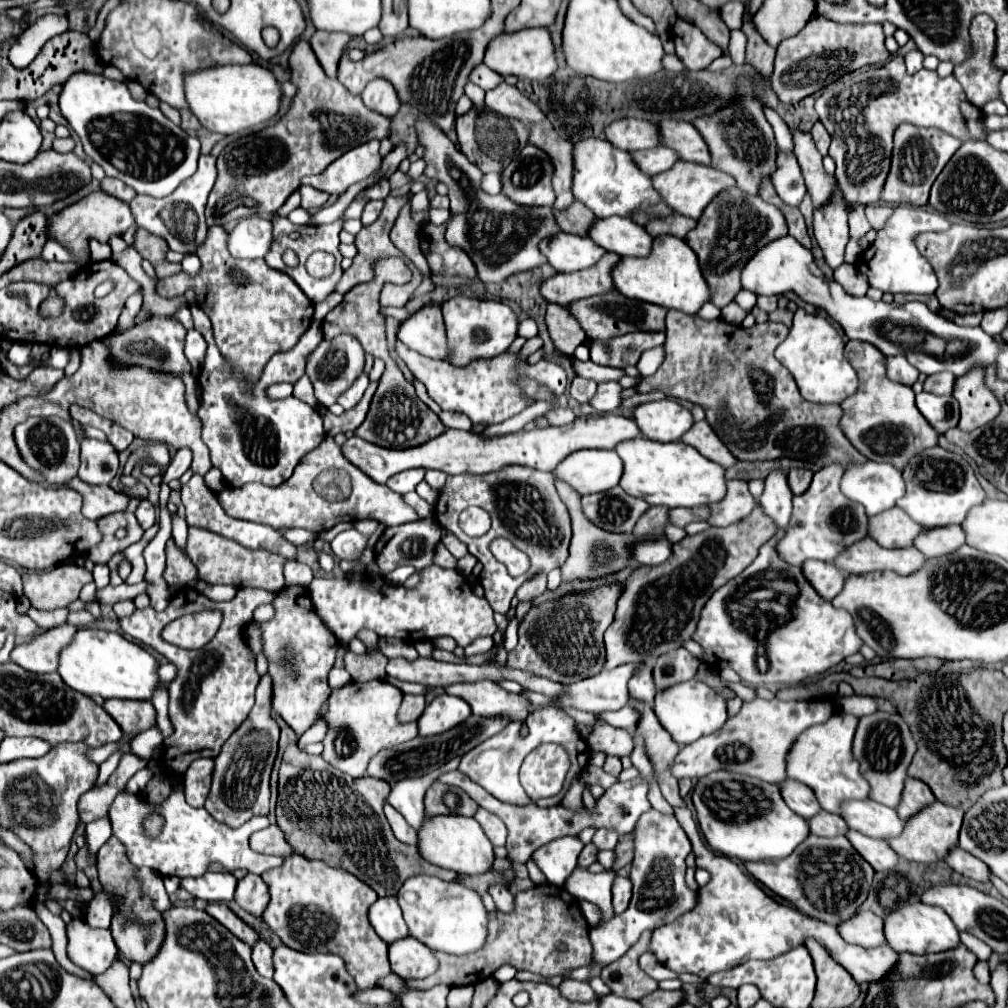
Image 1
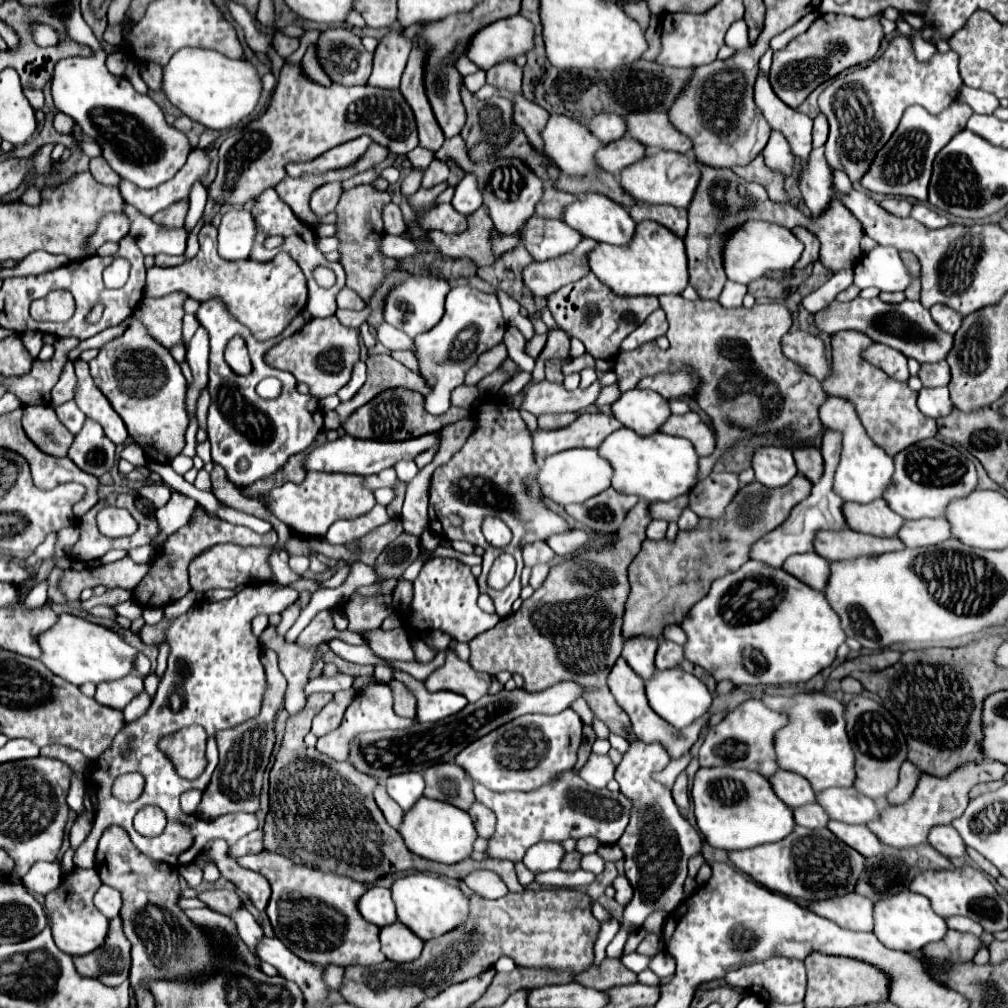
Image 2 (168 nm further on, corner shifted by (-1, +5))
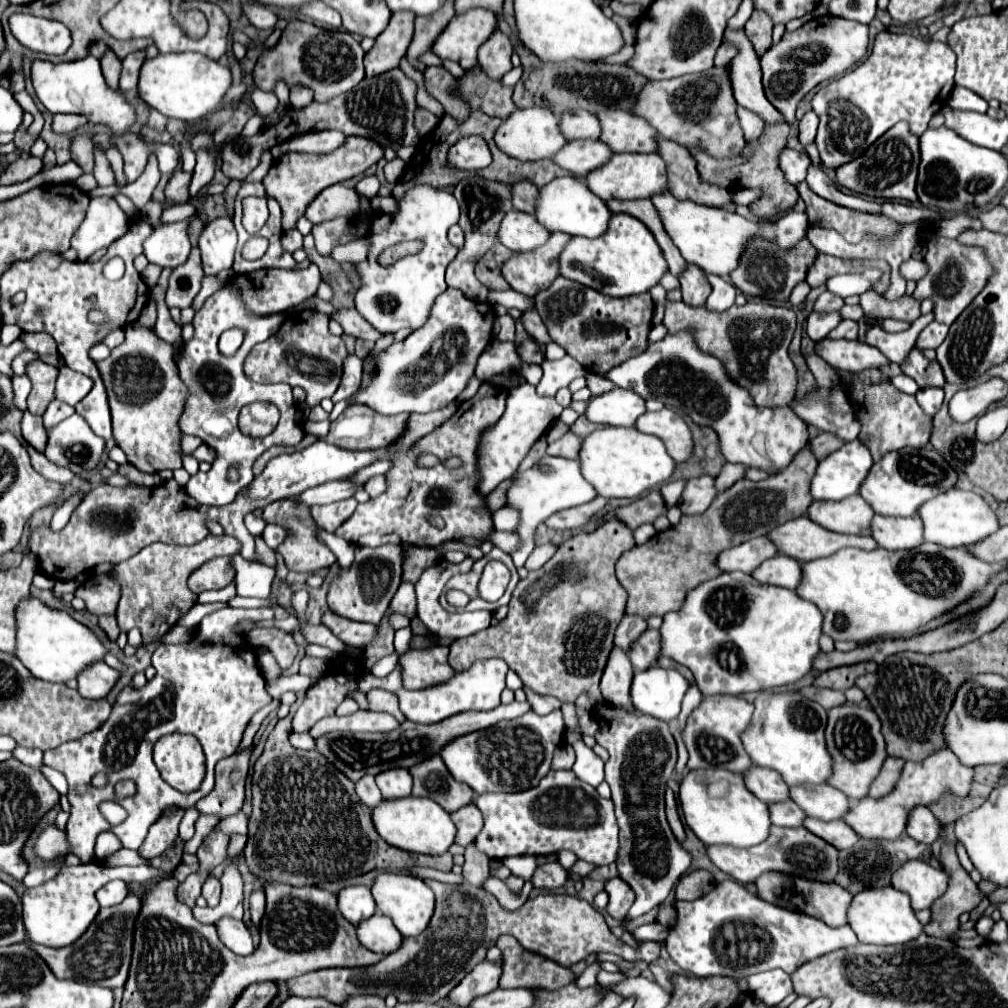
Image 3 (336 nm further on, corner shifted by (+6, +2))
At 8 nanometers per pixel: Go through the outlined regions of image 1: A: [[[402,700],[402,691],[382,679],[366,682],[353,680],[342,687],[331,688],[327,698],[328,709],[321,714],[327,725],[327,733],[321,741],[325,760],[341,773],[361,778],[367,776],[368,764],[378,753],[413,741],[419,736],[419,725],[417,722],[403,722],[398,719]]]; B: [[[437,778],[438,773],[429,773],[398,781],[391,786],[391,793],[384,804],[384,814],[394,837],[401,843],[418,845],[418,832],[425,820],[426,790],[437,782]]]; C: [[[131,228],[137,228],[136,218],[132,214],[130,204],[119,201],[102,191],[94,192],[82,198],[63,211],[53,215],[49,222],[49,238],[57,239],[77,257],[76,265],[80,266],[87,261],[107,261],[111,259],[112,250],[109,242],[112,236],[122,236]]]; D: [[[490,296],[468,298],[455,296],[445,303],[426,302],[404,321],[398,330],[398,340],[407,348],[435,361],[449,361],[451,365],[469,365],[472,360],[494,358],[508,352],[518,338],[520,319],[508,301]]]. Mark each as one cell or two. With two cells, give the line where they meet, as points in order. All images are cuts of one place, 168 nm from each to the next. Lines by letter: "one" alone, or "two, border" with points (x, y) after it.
A: one
B: two, border (386, 802), (401, 816), (417, 832)
C: two, border (108, 242), (103, 243), (92, 238), (87, 243), (87, 257), (89, 260)
D: two, border (440, 304), (445, 324), (445, 335), (448, 338), (448, 346), (451, 350), (449, 360)

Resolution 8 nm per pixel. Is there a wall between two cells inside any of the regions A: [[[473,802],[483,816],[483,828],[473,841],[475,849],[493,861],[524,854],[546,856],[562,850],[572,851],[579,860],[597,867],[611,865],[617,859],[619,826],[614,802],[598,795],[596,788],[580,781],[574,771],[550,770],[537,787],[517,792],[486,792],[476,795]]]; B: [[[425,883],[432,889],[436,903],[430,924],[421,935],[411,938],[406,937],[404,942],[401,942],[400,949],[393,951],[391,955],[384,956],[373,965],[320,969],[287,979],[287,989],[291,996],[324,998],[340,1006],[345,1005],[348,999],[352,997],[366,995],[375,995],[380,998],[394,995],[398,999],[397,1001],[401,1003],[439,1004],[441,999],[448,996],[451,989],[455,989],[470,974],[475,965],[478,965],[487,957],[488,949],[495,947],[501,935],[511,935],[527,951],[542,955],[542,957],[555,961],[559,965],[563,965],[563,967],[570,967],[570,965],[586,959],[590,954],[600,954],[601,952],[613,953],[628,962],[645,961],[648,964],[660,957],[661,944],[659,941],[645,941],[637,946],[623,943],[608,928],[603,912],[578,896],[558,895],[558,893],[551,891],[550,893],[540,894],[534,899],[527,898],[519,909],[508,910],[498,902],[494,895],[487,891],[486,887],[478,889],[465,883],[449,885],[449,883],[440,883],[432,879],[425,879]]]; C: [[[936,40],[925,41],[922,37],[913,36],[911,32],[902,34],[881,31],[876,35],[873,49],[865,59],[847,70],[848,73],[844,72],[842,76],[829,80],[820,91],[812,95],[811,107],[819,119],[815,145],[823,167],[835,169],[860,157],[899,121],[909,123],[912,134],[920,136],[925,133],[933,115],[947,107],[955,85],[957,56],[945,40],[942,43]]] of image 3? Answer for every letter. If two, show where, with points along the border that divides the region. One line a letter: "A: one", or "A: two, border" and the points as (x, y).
A: one
B: one
C: one

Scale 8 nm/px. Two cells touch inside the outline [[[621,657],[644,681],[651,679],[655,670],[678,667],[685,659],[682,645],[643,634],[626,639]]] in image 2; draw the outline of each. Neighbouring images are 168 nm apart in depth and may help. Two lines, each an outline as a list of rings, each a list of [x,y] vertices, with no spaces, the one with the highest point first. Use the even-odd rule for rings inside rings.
[[[643,634],[632,636],[624,643],[621,657],[644,681],[651,679],[656,670],[654,660],[659,643],[660,639]]]
[[[667,638],[660,639],[657,653],[655,654],[656,670],[668,670],[673,667],[678,667],[685,659],[682,645],[676,644]]]

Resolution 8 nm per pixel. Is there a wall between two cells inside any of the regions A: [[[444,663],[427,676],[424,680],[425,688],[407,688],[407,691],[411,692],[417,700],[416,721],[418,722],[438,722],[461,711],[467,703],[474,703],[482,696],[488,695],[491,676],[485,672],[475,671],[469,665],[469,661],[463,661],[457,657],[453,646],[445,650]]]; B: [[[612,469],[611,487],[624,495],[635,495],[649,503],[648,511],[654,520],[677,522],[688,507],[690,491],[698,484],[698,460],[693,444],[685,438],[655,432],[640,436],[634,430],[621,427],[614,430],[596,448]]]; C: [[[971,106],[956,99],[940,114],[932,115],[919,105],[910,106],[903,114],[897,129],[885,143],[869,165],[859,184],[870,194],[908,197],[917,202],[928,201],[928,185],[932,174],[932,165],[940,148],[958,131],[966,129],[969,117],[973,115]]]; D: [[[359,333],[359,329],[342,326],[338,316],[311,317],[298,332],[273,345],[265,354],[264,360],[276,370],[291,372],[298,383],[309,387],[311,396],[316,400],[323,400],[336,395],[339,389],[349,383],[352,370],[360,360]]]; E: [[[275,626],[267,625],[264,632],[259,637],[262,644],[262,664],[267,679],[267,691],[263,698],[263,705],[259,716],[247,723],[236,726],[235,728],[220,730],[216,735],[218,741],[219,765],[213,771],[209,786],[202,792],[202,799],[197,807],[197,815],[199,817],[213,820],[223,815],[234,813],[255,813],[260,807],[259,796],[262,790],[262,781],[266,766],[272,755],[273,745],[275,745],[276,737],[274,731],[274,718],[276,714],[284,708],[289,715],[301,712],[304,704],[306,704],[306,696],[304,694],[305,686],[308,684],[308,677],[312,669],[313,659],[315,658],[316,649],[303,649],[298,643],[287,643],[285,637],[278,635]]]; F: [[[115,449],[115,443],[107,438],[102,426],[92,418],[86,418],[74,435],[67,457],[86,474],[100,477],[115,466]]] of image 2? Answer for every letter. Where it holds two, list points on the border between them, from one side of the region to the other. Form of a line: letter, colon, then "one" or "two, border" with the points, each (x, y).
A: two, border (425, 688), (431, 691), (449, 689), (460, 693), (468, 702)
B: two, border (686, 496), (681, 494), (672, 499), (655, 500), (649, 503)
C: one
D: one
E: two, border (263, 648), (272, 649), (277, 654), (277, 667), (286, 682), (282, 707)
F: one

